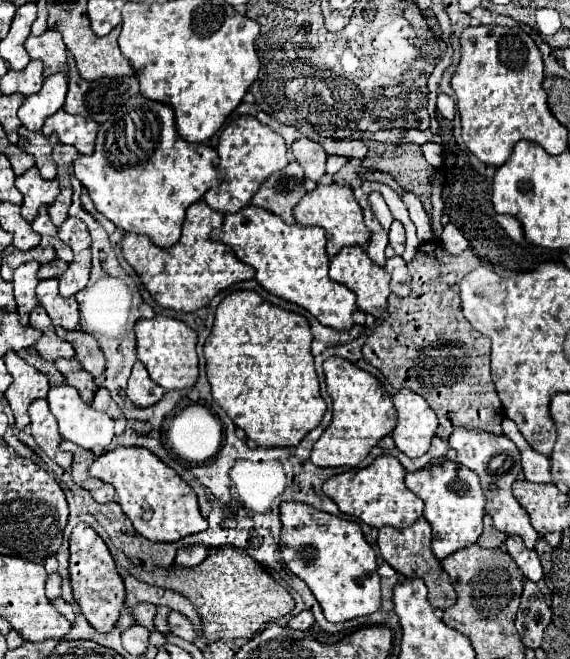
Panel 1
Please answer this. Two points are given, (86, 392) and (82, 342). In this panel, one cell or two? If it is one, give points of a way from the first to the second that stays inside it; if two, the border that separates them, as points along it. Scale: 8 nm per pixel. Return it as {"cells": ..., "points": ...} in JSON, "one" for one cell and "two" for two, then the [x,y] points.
{"cells":"two","points":[[75,357],[81,363],[81,366],[83,366],[83,368],[87,370],[87,372],[89,372],[91,376],[94,377]]}

